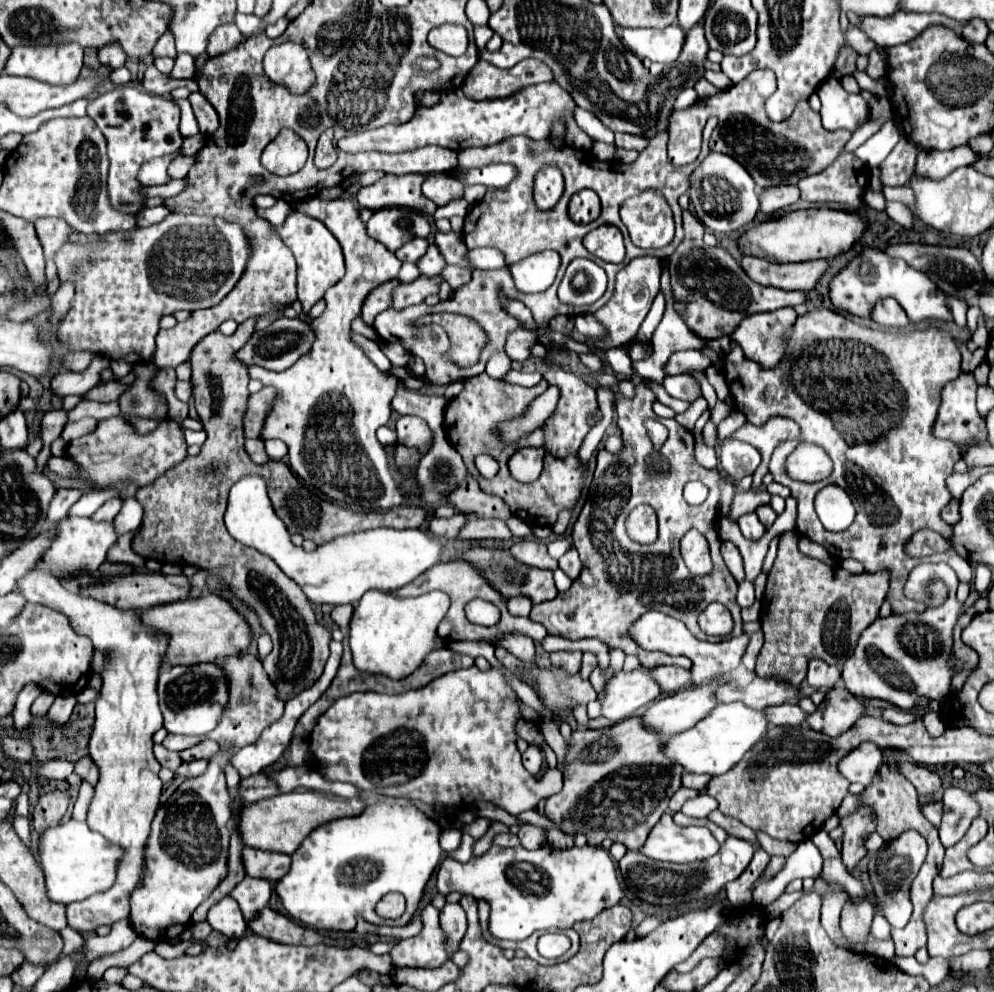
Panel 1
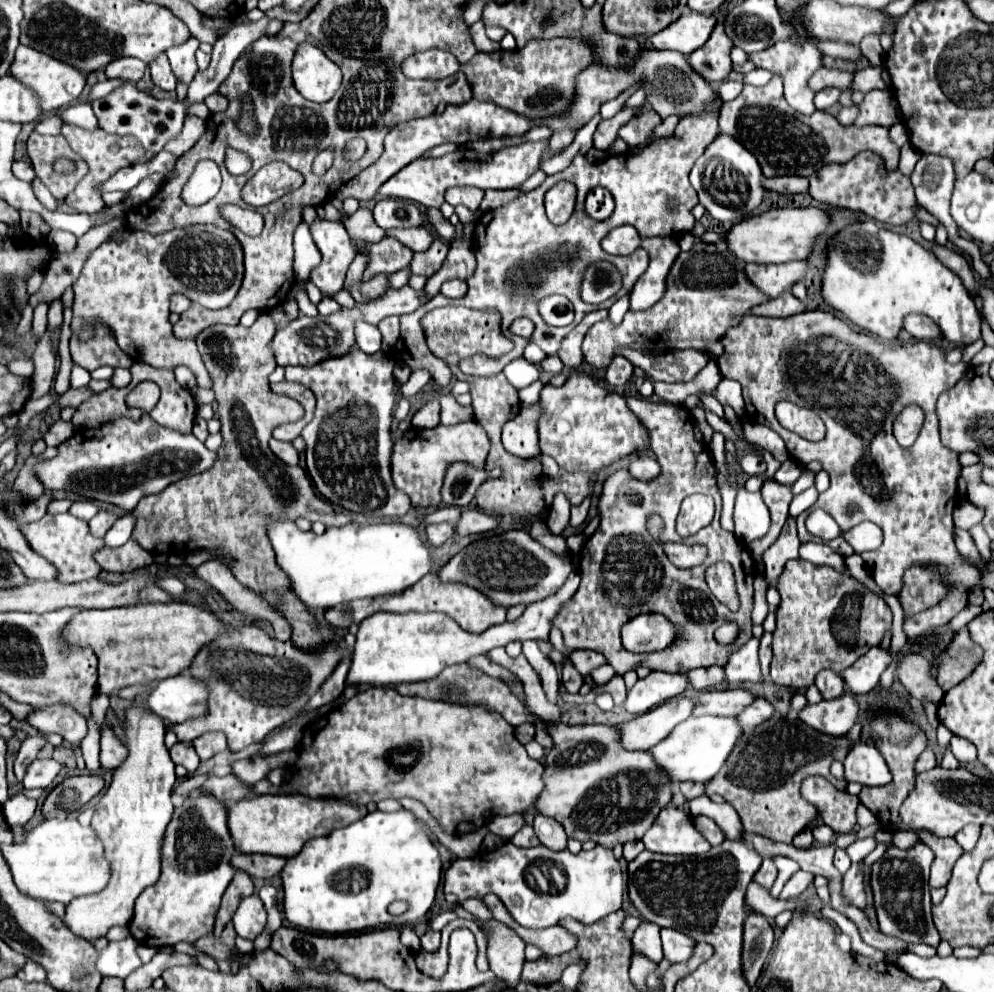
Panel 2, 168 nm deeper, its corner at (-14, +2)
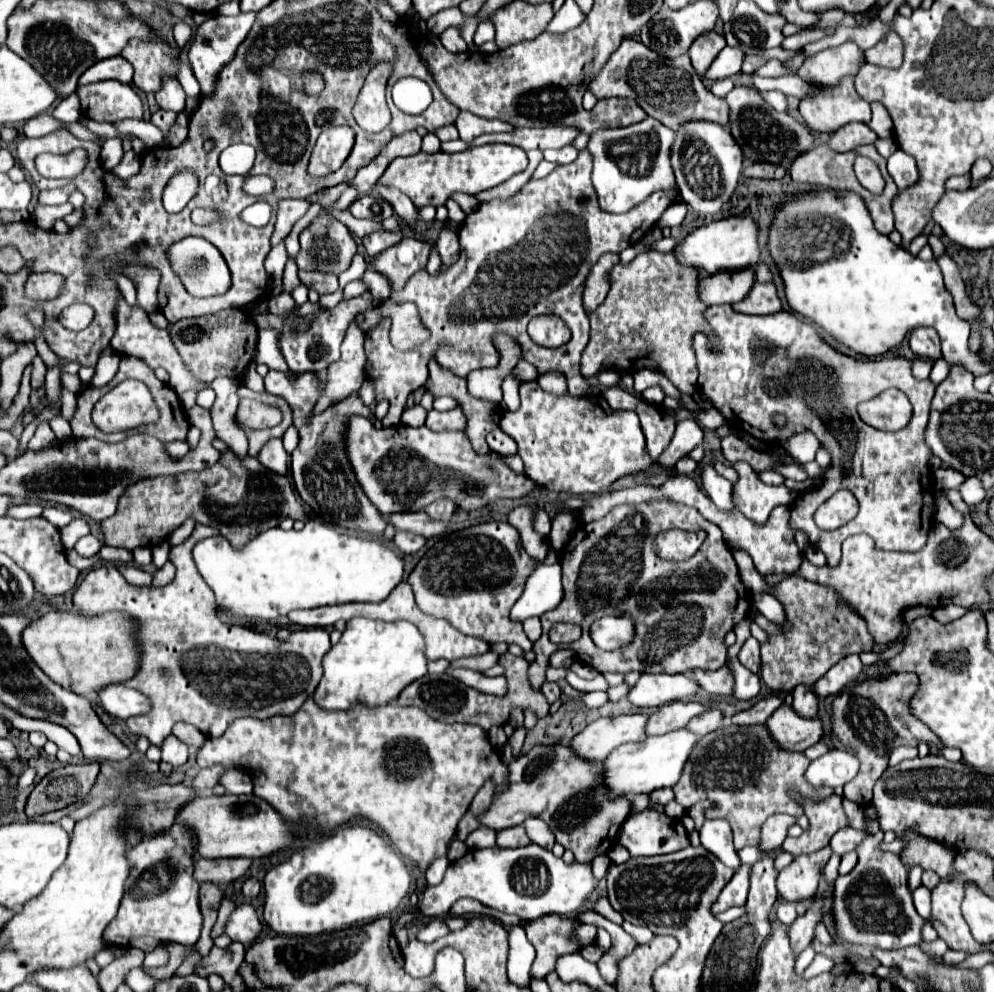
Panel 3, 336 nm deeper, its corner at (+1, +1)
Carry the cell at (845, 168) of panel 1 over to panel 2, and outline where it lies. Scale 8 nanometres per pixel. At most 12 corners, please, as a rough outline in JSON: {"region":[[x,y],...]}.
{"region":[[878,153],[828,163],[808,193],[826,205],[906,225],[910,177]]}

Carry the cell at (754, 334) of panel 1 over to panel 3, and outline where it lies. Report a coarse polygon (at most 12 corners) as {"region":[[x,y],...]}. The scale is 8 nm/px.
{"region":[[755,282],[749,298],[733,304],[741,314],[781,310],[775,284]]}

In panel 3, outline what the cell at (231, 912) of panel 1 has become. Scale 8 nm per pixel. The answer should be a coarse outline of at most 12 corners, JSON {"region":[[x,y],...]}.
{"region":[[239,904],[225,926],[233,942],[251,946],[261,922],[251,904]]}

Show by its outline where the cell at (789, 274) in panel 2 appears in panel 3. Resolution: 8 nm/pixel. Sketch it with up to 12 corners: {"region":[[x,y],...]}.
{"region":[[755,268],[721,270],[699,282],[701,300],[741,302]]}

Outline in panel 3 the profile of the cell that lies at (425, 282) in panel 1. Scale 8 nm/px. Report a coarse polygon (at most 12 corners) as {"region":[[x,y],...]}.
{"region":[[369,292],[319,312],[309,330],[283,330],[279,350],[291,372],[341,358],[349,324],[375,308]]}

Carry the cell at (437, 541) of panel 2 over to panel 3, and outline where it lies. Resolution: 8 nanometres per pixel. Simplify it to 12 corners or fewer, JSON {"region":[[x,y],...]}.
{"region":[[397,532],[393,542],[405,554],[415,554],[425,546],[425,536]]}

